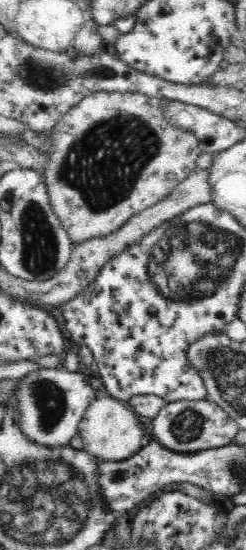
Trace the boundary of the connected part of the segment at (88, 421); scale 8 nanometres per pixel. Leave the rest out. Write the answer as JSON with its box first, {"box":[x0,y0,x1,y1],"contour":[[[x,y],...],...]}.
{"box":[78,393,148,461],"contour":[[[104,393],[89,403],[78,425],[84,450],[103,461],[120,461],[133,456],[148,438],[145,421],[130,405]]]}

